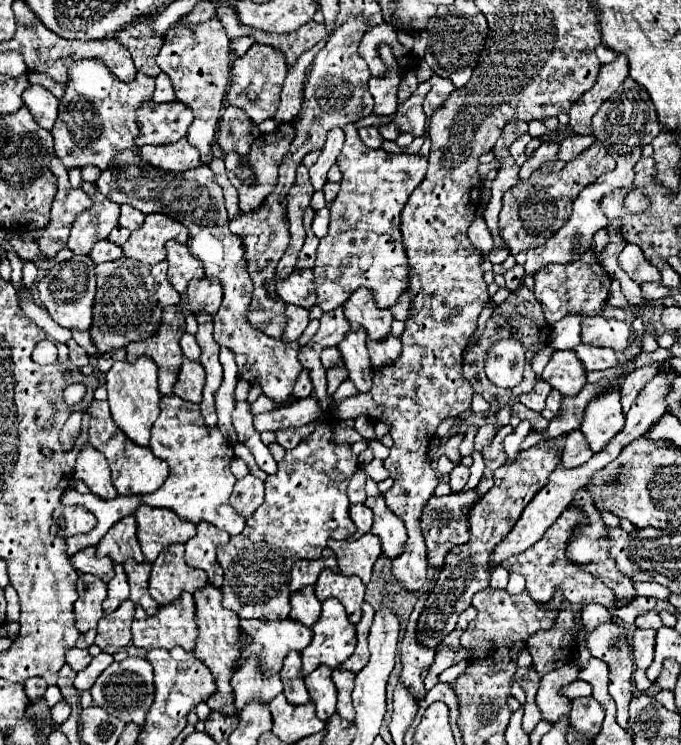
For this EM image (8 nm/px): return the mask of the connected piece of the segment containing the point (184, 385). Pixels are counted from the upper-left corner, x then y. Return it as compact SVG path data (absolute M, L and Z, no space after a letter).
M183 359L179 379L175 385L175 395L191 403L201 403L203 385L205 385L205 371L201 369L201 363Z

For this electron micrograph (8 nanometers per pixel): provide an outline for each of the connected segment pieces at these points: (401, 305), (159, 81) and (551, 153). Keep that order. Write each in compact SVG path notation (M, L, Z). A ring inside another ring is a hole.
M409 293L401 295L401 301L397 303L397 307L391 307L393 317L399 319L399 321L407 321L407 319L409 319L409 305L411 305L411 297L409 297Z
M159 73L159 77L155 79L153 101L155 101L155 103L171 103L171 101L175 101L173 85L171 85L171 81L169 81L169 77L167 77L165 73Z
M543 143L537 151L535 151L535 155L521 167L521 171L519 171L519 179L527 179L529 177L529 173L533 173L533 171L537 171L539 167L543 167L545 163L555 163L557 161L557 143Z

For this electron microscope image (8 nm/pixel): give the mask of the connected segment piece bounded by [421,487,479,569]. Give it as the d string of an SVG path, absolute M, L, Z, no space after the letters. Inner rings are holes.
M469 489L469 491L459 491L451 493L445 497L431 497L425 503L423 515L421 515L421 529L427 545L427 559L431 567L439 567L445 561L445 545L463 545L469 541L469 509L479 501L479 491Z

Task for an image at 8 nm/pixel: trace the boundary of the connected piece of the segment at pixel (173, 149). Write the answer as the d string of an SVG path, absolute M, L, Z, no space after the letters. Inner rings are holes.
M183 137L181 141L171 143L171 145L159 145L159 147L145 145L139 149L139 153L153 167L159 167L165 171L175 171L175 173L201 165L199 151L193 145L189 145L187 137Z

